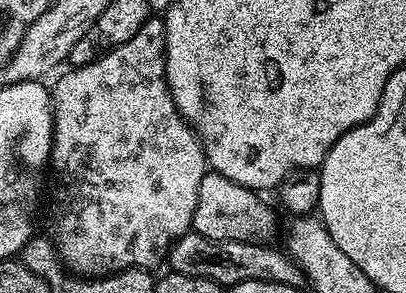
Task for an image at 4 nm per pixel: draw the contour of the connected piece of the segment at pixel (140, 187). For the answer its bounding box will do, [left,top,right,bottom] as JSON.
[49,17,208,277]

